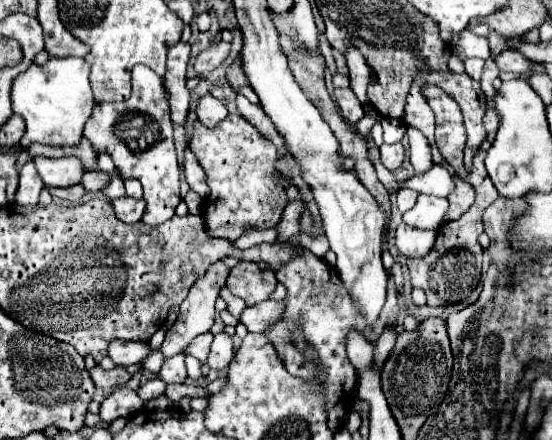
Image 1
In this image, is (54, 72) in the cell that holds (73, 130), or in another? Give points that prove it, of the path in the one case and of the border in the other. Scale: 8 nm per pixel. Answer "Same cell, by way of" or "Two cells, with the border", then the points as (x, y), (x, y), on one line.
Same cell, by way of (63, 101)

